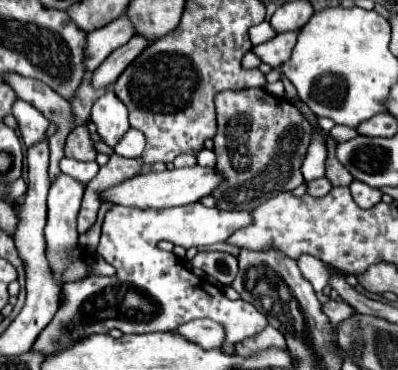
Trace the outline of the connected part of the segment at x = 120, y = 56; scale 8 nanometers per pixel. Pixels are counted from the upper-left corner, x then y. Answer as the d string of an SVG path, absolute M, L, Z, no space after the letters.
M132 36L130 42L126 42L122 48L114 50L92 74L92 84L94 88L108 88L112 86L118 76L124 72L124 68L142 52L142 48L146 48L150 42L142 36Z

